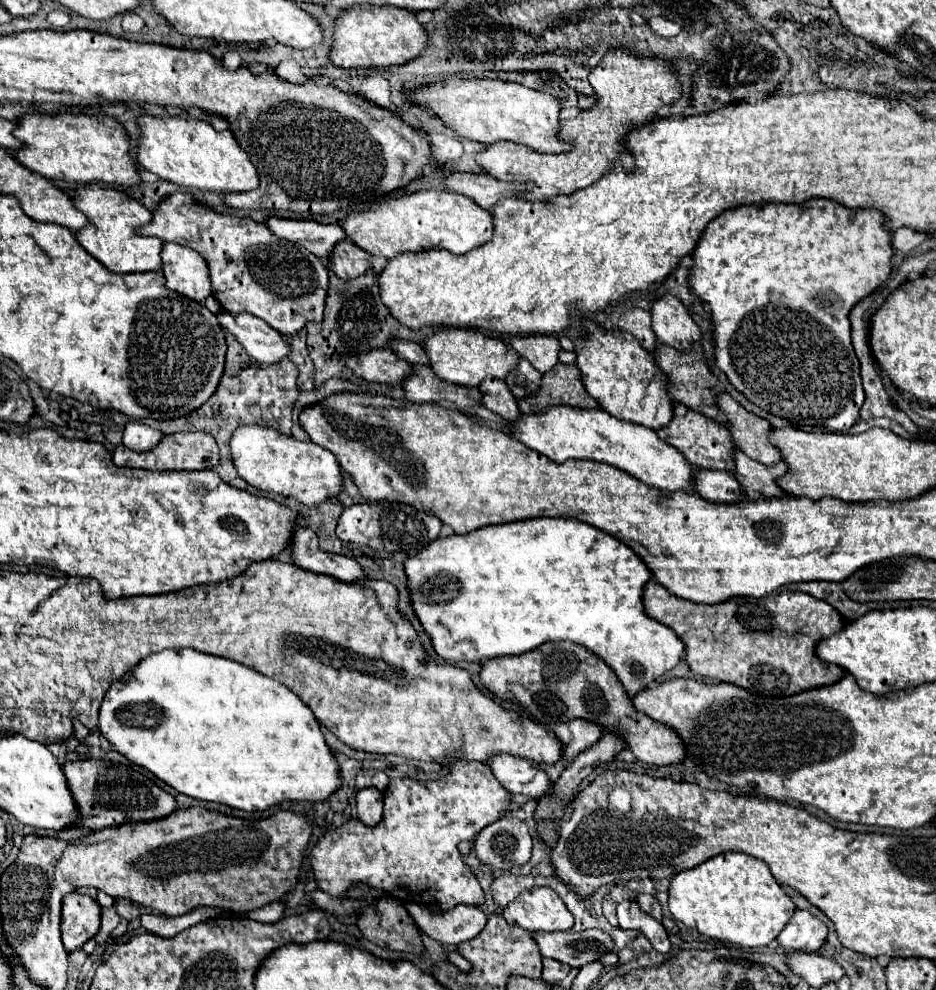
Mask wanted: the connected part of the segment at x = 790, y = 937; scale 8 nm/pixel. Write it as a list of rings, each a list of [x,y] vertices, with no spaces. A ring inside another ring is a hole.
[[[795,910],[793,918],[777,936],[779,946],[789,952],[817,952],[827,938],[827,926],[805,910]]]

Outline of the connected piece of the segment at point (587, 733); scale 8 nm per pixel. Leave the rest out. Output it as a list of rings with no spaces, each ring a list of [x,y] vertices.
[[[569,720],[569,722],[557,724],[555,732],[563,746],[565,762],[571,762],[579,752],[593,746],[603,734],[603,730],[599,726],[593,726],[591,722],[581,722],[581,720]]]

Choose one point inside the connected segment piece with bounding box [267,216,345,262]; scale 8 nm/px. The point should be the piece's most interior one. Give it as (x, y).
(317, 238)

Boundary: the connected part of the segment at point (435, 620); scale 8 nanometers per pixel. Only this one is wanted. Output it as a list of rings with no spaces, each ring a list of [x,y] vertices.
[[[533,518],[533,520],[525,520],[525,522],[509,522],[509,524],[501,524],[501,526],[483,526],[481,530],[473,530],[469,534],[457,536],[445,536],[445,538],[437,538],[433,540],[427,548],[423,548],[421,552],[417,552],[415,556],[407,558],[403,562],[405,568],[405,576],[407,576],[407,588],[411,594],[411,606],[415,616],[419,618],[423,630],[427,632],[427,636],[431,638],[433,650],[437,652],[437,656],[445,658],[445,660],[467,660],[467,662],[481,662],[487,658],[497,658],[497,656],[513,656],[513,654],[525,654],[545,642],[553,642],[553,640],[571,640],[579,646],[585,646],[587,650],[595,652],[597,656],[601,656],[611,668],[615,668],[619,680],[623,682],[625,690],[633,696],[639,690],[647,688],[651,682],[655,682],[657,678],[661,678],[663,674],[667,674],[671,668],[675,668],[675,664],[679,662],[685,646],[679,640],[679,636],[659,624],[657,620],[651,620],[641,604],[641,594],[643,594],[643,584],[651,578],[651,572],[647,570],[647,566],[637,560],[637,554],[633,554],[633,550],[629,550],[629,546],[621,544],[617,538],[605,534],[603,530],[597,530],[589,524],[571,520],[571,518]]]

